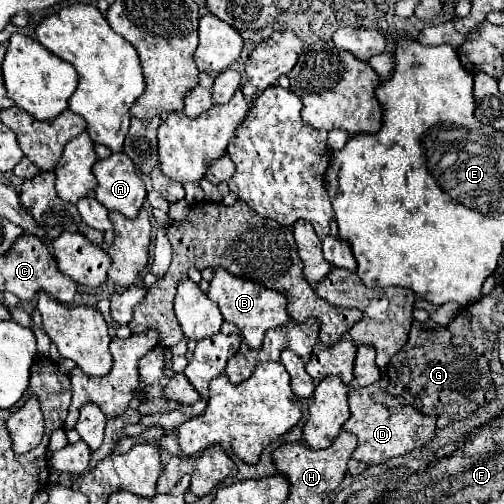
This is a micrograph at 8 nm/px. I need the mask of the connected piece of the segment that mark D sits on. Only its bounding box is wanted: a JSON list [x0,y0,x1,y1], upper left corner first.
[343,378,435,464]

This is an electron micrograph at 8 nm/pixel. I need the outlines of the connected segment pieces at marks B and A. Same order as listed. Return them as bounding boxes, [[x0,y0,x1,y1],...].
[[207,268,289,350],[93,154,145,218]]

